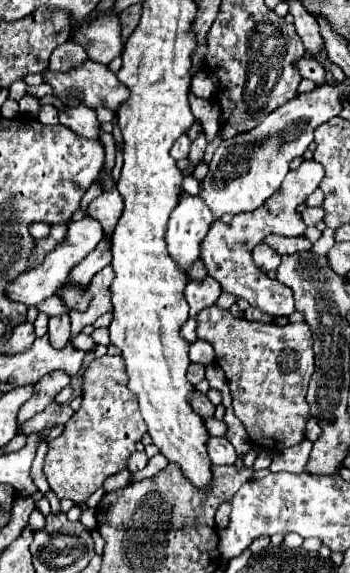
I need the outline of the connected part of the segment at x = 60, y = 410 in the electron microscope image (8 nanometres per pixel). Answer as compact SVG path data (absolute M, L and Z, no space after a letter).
M53 402L51 406L47 406L47 410L35 414L35 418L29 418L29 422L25 422L25 426L19 426L19 432L29 436L29 434L43 434L45 430L65 424L69 418L73 416L73 410L69 408L69 404L57 404Z

